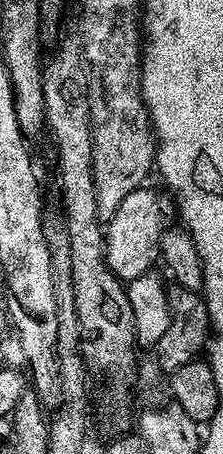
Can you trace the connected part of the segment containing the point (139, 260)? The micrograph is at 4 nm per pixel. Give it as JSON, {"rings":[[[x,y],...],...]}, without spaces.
{"rings":[[[135,187],[131,193],[124,195],[124,199],[118,205],[118,210],[108,219],[104,232],[106,235],[106,262],[111,271],[113,271],[118,280],[125,283],[136,279],[140,275],[151,272],[155,268],[156,262],[159,260],[158,248],[160,247],[160,239],[162,232],[168,228],[166,221],[166,213],[162,210],[162,201],[150,189],[142,189],[143,187]]]}

